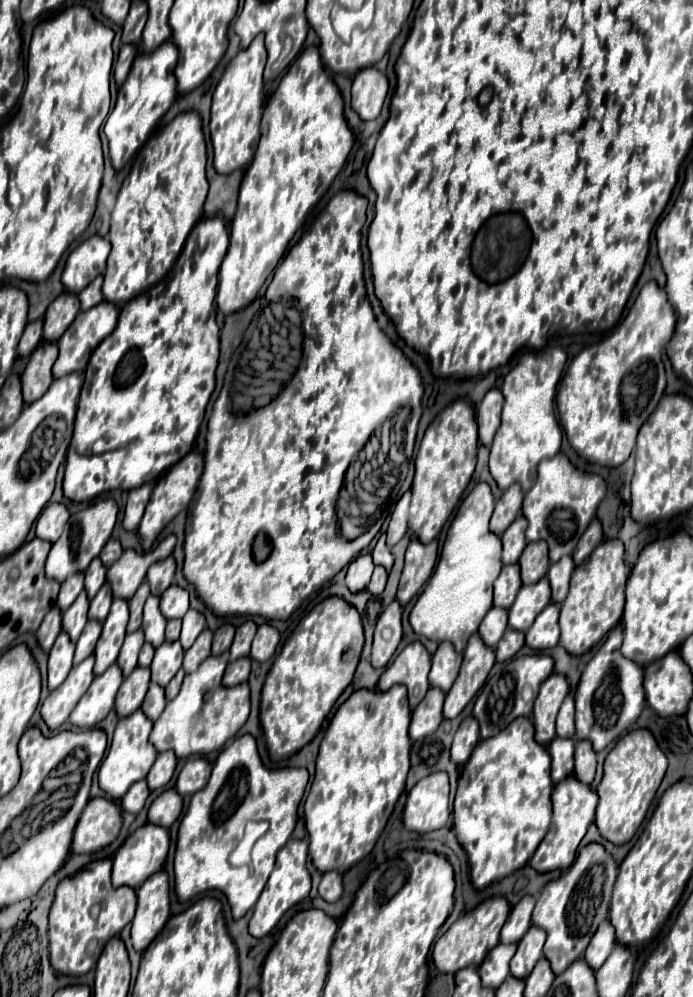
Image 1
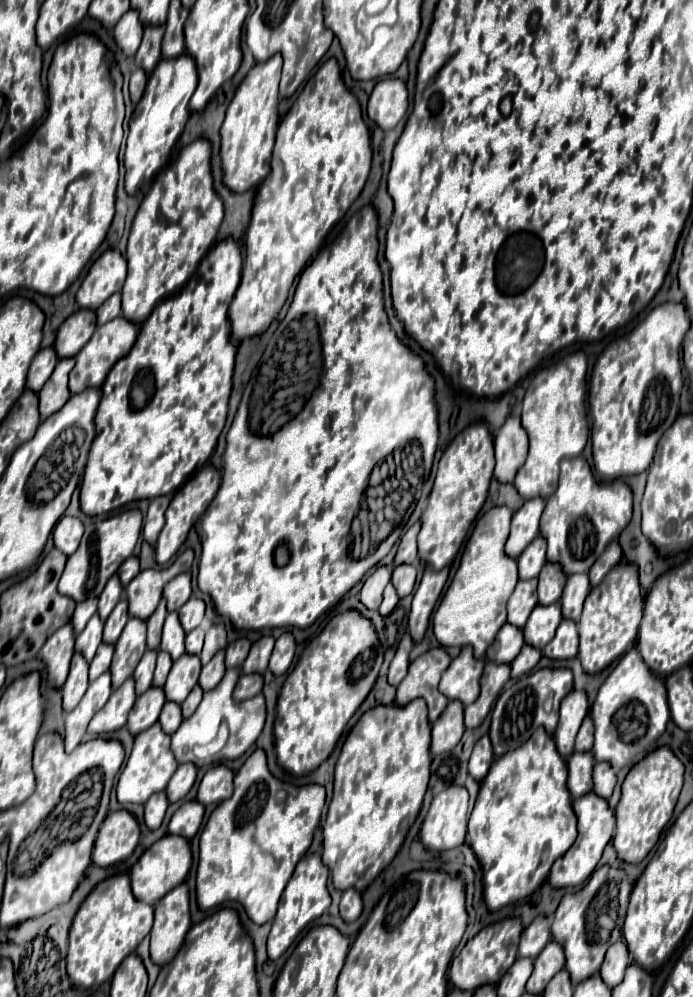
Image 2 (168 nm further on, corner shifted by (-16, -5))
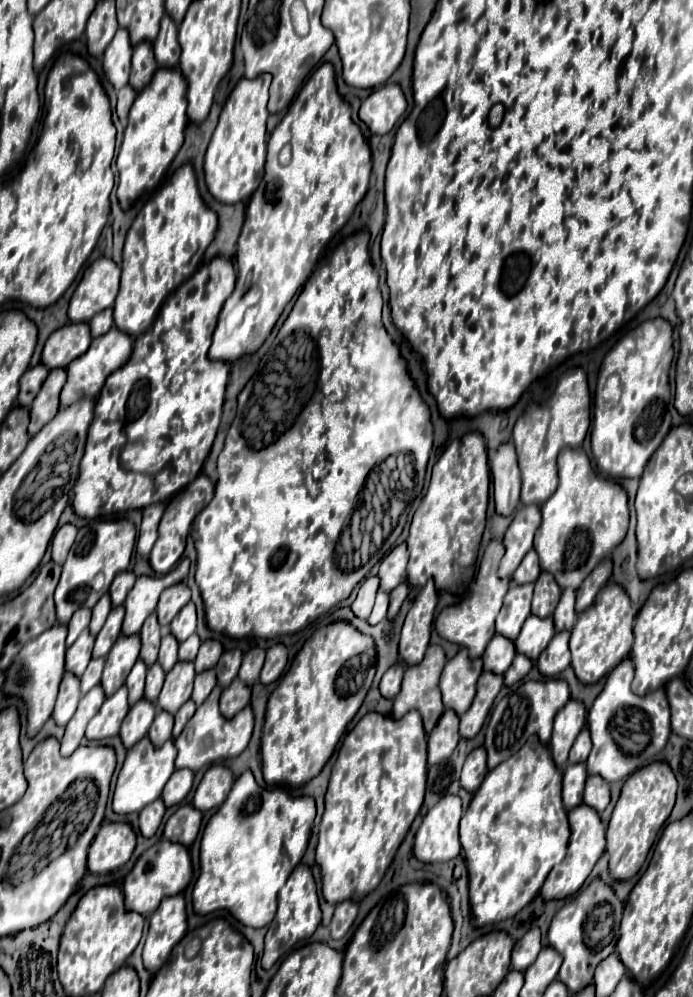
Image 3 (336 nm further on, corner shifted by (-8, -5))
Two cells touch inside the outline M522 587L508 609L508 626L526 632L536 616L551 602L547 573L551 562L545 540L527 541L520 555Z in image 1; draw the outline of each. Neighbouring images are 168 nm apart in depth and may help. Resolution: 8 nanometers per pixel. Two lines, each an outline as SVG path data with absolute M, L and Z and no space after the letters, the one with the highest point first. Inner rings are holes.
M545 540L527 541L520 555L519 565L522 585L534 584L540 580L540 577L547 576L551 566L547 542Z
M547 576L534 584L522 585L508 609L508 626L526 632L536 616L551 602L551 587Z

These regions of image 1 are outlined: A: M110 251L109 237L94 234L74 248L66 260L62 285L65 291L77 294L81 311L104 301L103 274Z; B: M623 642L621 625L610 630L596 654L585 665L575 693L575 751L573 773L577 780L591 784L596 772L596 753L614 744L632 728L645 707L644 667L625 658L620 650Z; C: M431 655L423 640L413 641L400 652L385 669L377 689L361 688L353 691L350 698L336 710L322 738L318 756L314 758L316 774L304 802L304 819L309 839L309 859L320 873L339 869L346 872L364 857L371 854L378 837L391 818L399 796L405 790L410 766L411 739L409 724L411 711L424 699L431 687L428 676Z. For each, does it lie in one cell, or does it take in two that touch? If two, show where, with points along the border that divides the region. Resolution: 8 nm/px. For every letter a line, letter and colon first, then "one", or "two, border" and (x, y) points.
A: two, border (102, 275), (99, 274), (78, 294)
B: two, border (575, 739), (588, 739), (596, 752)
C: two, border (377, 689), (385, 690), (391, 685), (400, 683), (406, 689), (406, 697), (411, 709)

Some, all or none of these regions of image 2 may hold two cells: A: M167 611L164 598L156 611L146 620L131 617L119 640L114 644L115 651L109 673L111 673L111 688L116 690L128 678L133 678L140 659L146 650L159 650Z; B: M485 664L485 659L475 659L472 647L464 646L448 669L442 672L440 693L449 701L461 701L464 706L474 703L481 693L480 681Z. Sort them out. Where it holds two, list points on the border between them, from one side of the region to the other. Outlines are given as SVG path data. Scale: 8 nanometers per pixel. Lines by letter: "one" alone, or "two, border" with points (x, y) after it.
A: two, border (145, 621), (146, 635), (147, 649)
B: one

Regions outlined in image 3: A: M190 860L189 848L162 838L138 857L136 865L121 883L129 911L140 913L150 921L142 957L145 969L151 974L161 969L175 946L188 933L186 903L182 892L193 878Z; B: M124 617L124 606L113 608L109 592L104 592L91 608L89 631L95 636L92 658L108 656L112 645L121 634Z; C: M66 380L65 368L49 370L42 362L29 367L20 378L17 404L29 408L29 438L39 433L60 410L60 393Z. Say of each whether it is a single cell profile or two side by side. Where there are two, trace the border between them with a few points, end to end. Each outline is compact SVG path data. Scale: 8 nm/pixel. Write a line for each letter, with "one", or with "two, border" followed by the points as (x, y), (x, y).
A: two, border (181, 893), (166, 896), (148, 918)
B: two, border (112, 607), (102, 626), (94, 635)
C: two, border (49, 370), (31, 405), (28, 407)

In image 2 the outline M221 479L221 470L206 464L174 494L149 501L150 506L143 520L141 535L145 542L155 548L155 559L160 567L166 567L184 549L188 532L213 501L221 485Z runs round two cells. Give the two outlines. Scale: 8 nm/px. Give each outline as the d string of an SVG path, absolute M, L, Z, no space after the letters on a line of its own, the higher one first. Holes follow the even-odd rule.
M206 464L173 494L173 499L165 514L164 527L160 530L155 545L155 559L160 567L166 567L184 549L188 532L213 501L221 485L221 479L221 470L214 468L211 464Z
M168 494L149 501L150 506L143 520L141 535L144 537L145 542L153 548L157 543L160 530L164 527L165 514L172 499L173 494Z

